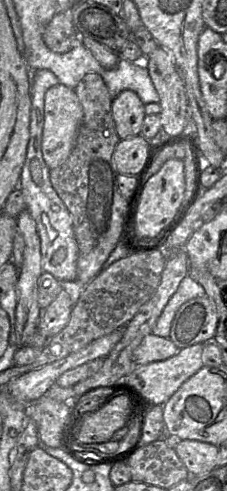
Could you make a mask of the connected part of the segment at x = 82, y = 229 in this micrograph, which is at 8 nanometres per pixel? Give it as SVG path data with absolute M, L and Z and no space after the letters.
M97 73L86 74L74 91L83 108L83 119L74 147L67 160L51 169L50 180L66 205L78 245L77 279L88 284L103 269L103 264L118 244L126 198L119 192L118 172L113 163L114 149L120 141L112 116L112 98Z

